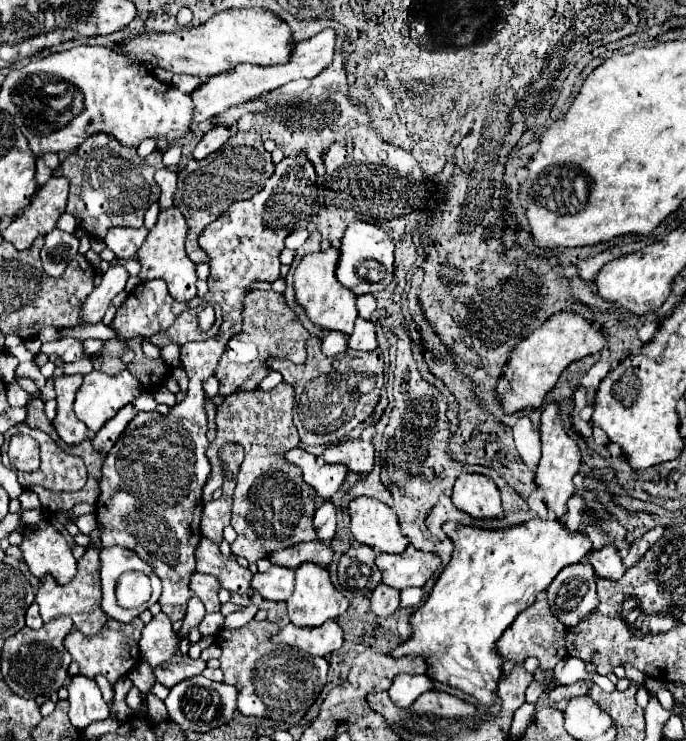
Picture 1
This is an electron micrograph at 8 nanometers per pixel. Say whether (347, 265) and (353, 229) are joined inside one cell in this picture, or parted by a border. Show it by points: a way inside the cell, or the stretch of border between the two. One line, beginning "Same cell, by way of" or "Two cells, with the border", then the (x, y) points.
Same cell, by way of (352, 247)

